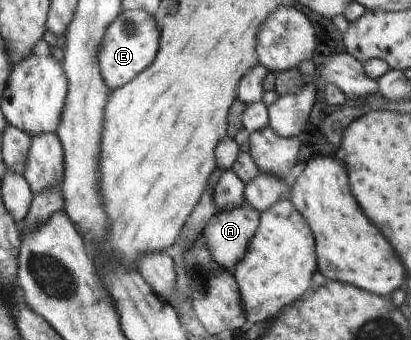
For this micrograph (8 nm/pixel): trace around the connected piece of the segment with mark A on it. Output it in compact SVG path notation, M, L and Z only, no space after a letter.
M247 201L231 210L217 210L202 232L214 262L233 275L259 222L260 212Z

